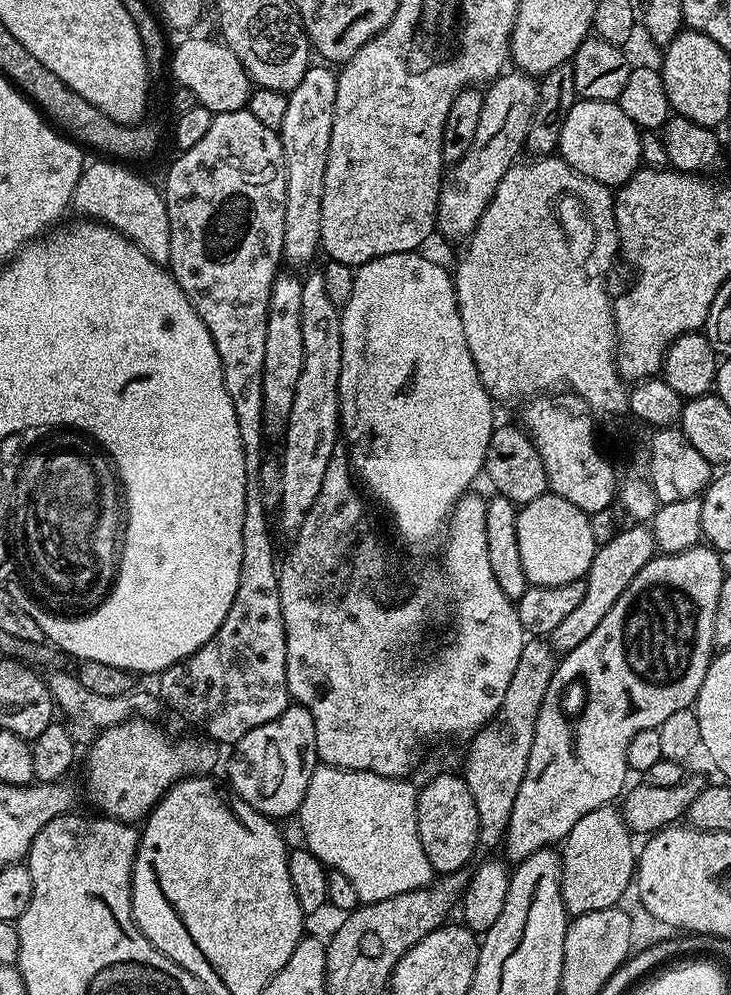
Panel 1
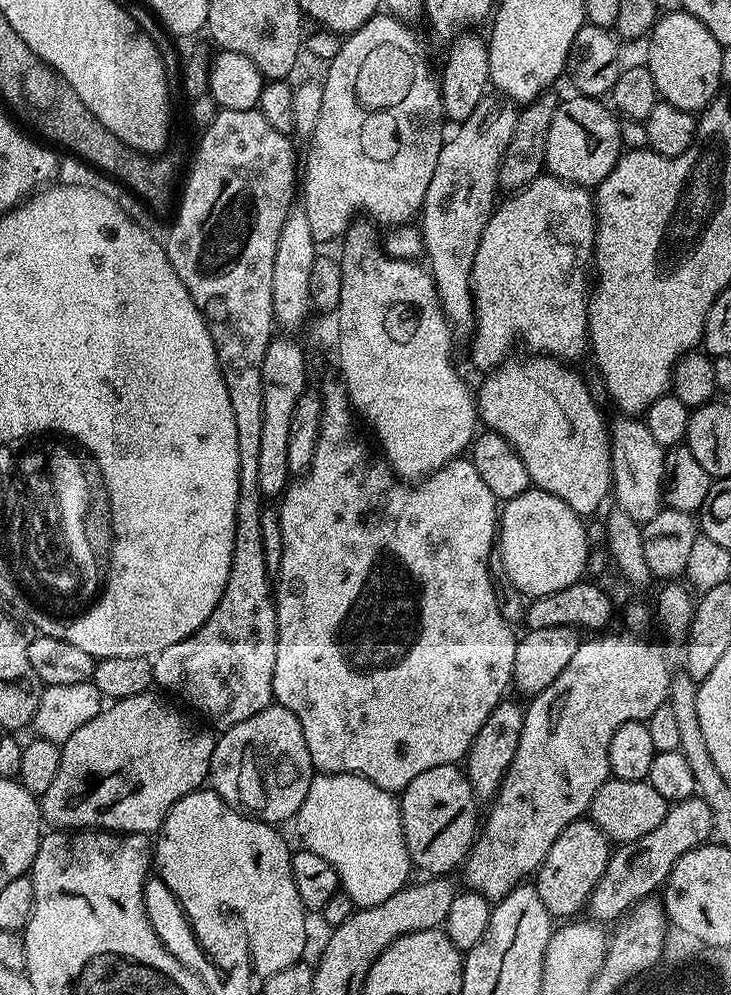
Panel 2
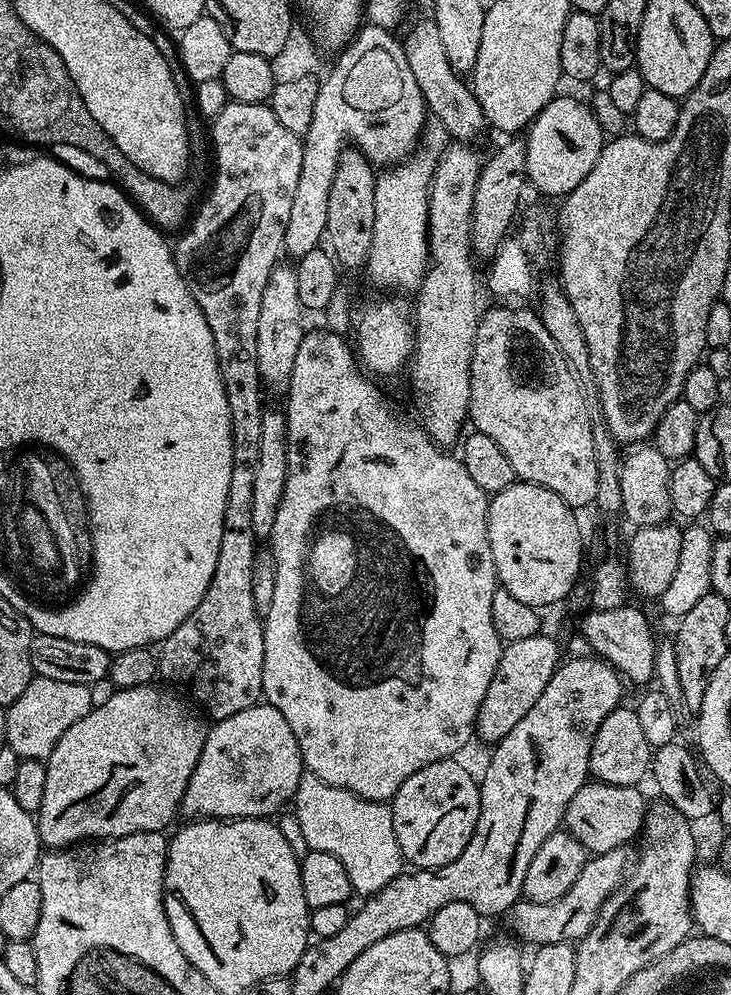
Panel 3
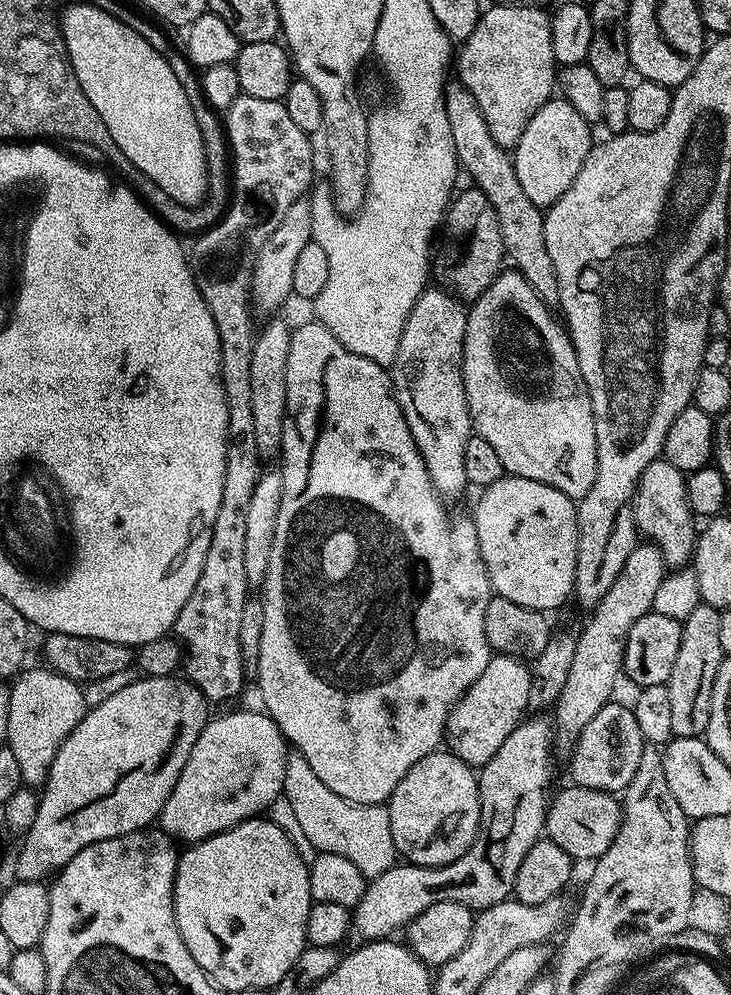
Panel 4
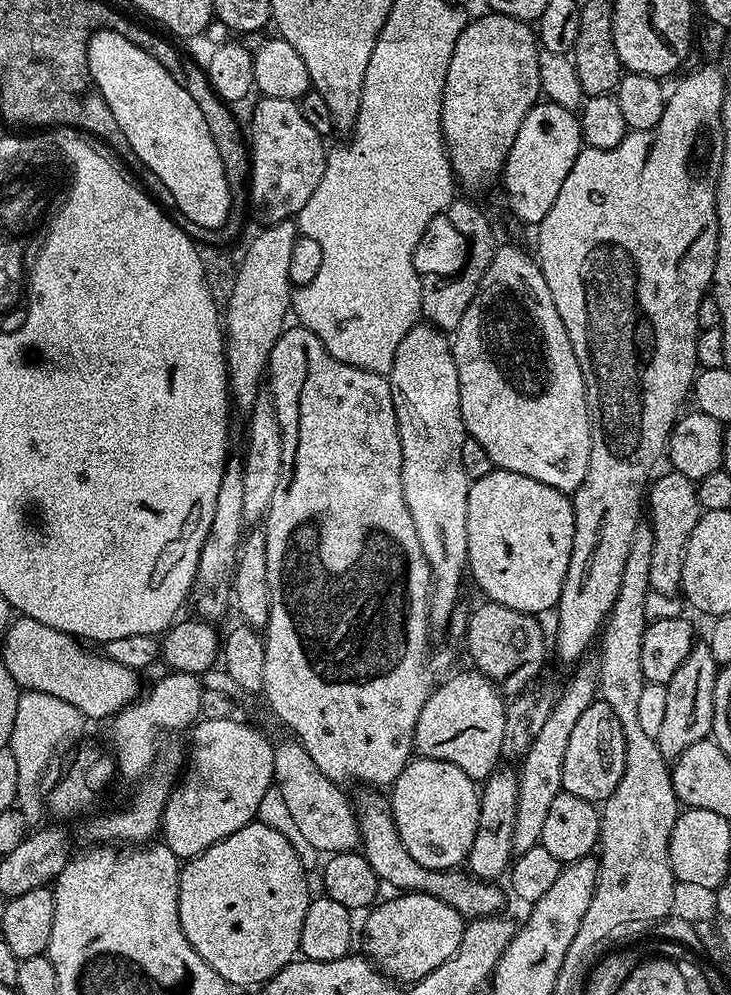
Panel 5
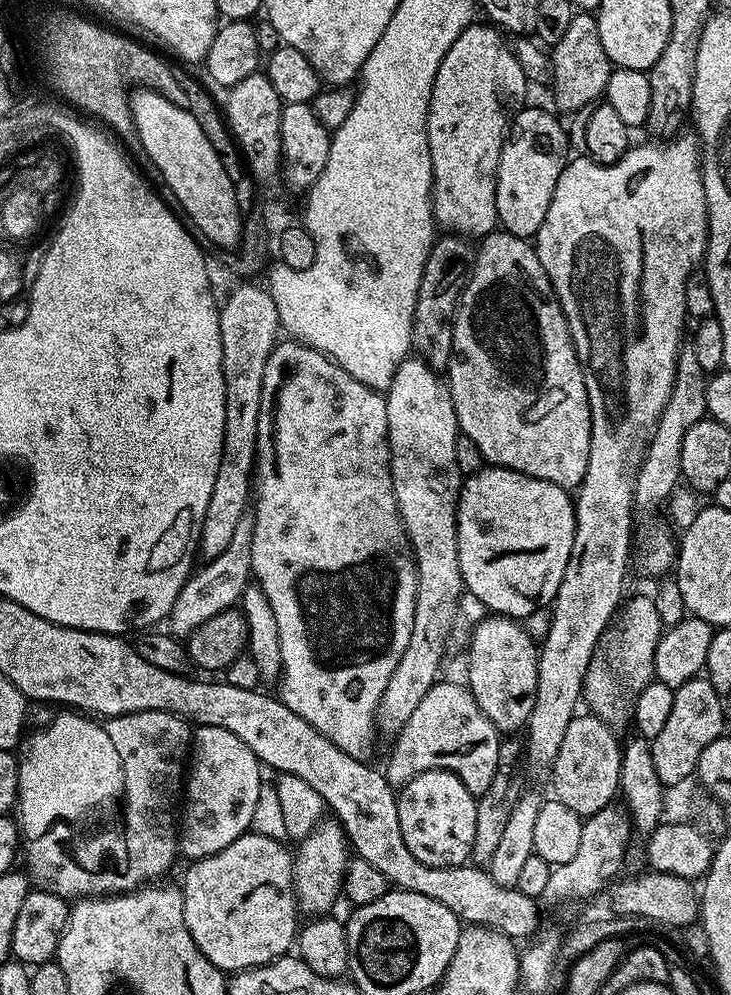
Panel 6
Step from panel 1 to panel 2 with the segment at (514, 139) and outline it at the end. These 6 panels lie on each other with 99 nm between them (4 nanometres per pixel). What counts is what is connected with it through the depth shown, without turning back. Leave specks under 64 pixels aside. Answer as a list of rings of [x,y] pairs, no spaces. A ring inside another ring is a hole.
[[[499,94],[484,96],[482,102],[474,106],[474,114],[463,120],[457,127],[460,129],[453,136],[451,133],[440,147],[438,166],[434,166],[430,187],[426,189],[424,207],[421,208],[418,217],[418,227],[424,238],[424,252],[426,257],[428,256],[427,267],[430,269],[432,281],[436,283],[444,317],[457,333],[471,333],[476,323],[476,307],[472,304],[474,254],[478,254],[478,242],[482,242],[482,230],[486,230],[498,200],[496,192],[498,193],[500,188],[502,158],[506,154],[506,146],[510,146],[510,138],[514,134],[517,119],[518,108],[513,101]]]

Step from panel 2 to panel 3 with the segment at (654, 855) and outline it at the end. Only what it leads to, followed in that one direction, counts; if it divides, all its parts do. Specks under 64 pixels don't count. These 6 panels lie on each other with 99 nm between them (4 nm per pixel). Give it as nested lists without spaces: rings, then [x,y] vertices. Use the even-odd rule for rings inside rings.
[[[627,847],[615,848],[593,855],[584,864],[578,882],[562,894],[554,902],[534,902],[521,899],[510,910],[512,928],[524,940],[529,940],[532,946],[542,944],[572,944],[592,929],[601,910],[601,906],[620,888],[628,874],[630,856],[628,860]]]

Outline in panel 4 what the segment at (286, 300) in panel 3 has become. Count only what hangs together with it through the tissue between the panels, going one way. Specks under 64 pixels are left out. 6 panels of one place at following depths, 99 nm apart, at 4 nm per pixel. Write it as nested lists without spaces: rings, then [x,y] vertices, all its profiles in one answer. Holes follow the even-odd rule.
[[[272,318],[264,329],[256,332],[254,354],[250,354],[250,390],[254,413],[254,439],[258,442],[258,454],[268,458],[281,451],[284,443],[286,418],[286,357],[290,355],[292,328],[284,320]]]

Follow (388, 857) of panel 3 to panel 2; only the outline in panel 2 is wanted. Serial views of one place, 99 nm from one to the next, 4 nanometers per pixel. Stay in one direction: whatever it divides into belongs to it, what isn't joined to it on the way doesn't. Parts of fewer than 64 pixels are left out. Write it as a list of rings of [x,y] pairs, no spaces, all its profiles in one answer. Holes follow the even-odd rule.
[[[345,772],[313,775],[295,824],[301,845],[334,866],[341,889],[357,909],[378,906],[409,883],[414,865],[402,830],[400,801],[374,782]]]

